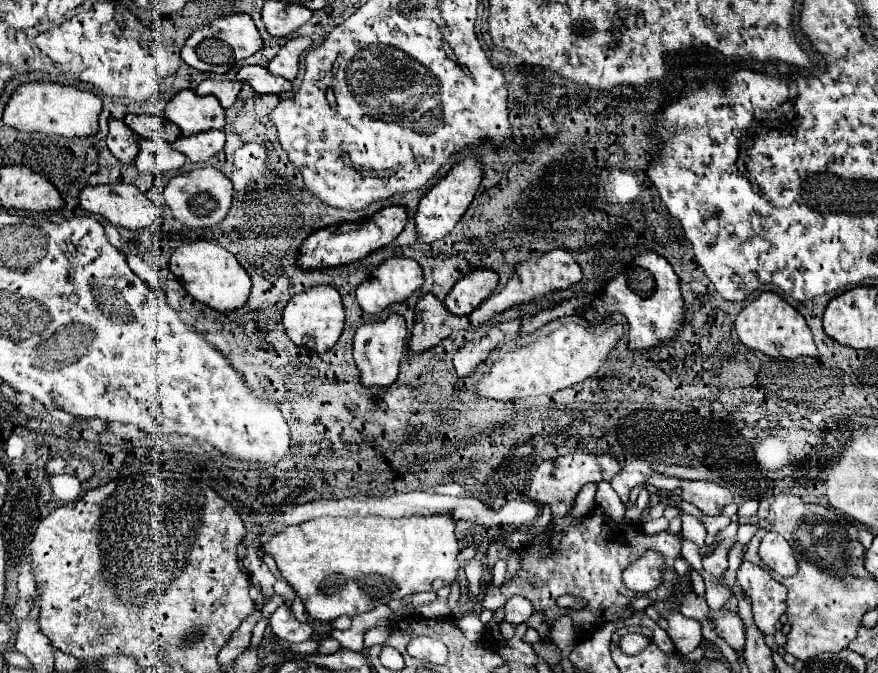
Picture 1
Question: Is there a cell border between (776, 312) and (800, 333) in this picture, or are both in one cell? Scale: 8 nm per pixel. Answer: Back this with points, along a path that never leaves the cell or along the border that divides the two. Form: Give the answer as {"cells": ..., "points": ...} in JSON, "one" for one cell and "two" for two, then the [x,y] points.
{"cells":"one","points":[[793,323]]}

